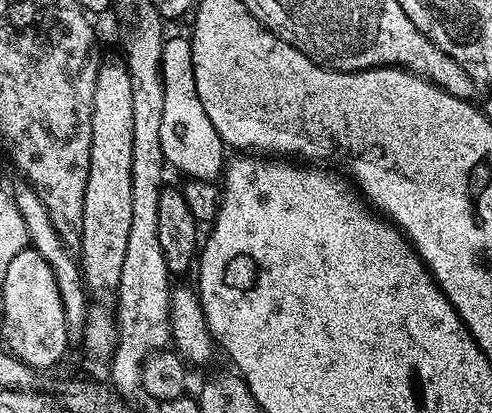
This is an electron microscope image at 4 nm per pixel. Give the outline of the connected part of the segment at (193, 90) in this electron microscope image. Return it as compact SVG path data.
M165 40L160 64L164 80L162 95L162 155L185 178L202 182L215 182L226 168L226 146L224 140L214 131L214 125L206 116L206 107L198 99L198 87L194 83L194 59L191 40Z

